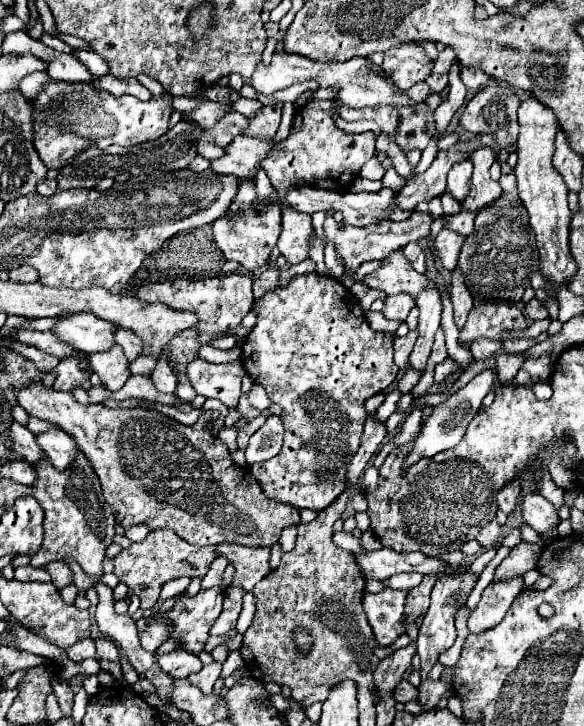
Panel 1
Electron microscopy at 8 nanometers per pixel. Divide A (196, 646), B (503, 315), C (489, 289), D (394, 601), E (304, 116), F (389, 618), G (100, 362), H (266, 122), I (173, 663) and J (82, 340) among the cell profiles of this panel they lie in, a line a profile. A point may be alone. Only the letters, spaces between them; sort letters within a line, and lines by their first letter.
A
B
C
D F
E
G
H
I
J

